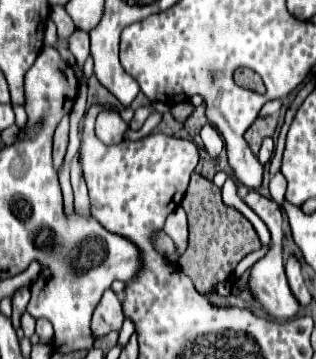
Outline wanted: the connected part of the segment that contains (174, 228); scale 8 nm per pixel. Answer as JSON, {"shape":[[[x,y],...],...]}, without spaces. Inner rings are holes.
{"shape":[[[174,209],[174,213],[166,219],[164,223],[164,233],[170,235],[178,247],[178,255],[168,257],[168,261],[178,263],[180,253],[184,253],[186,249],[186,241],[188,241],[188,229],[186,229],[186,213],[182,209]]]}

